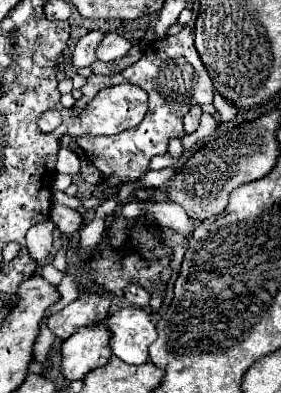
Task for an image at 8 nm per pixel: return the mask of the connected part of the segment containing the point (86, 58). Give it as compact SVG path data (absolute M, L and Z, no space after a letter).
M93 30L93 32L85 34L83 38L79 38L79 42L73 50L73 66L75 68L91 66L91 62L95 60L95 48L103 40L105 34L107 34L105 30Z

